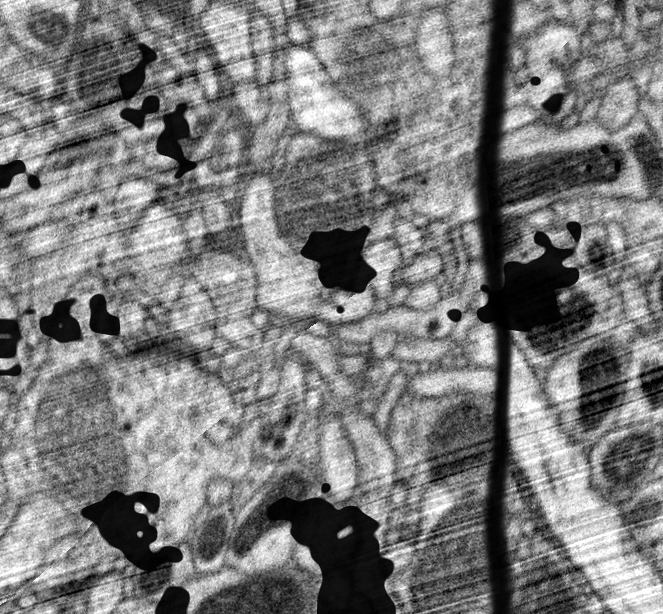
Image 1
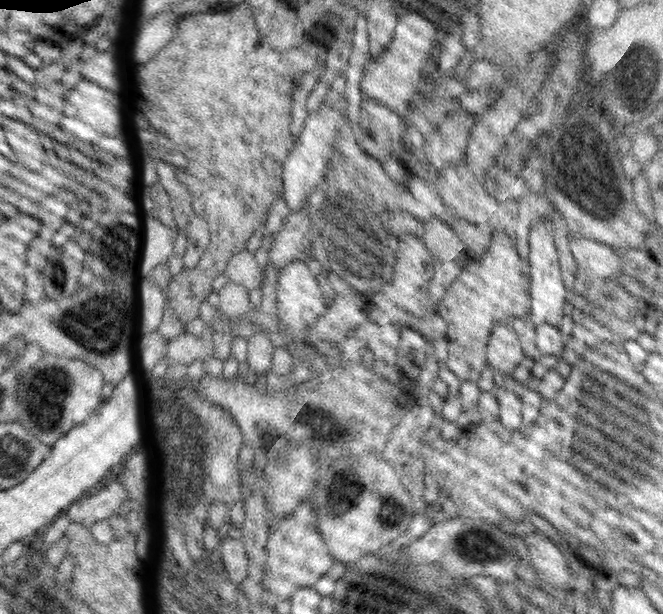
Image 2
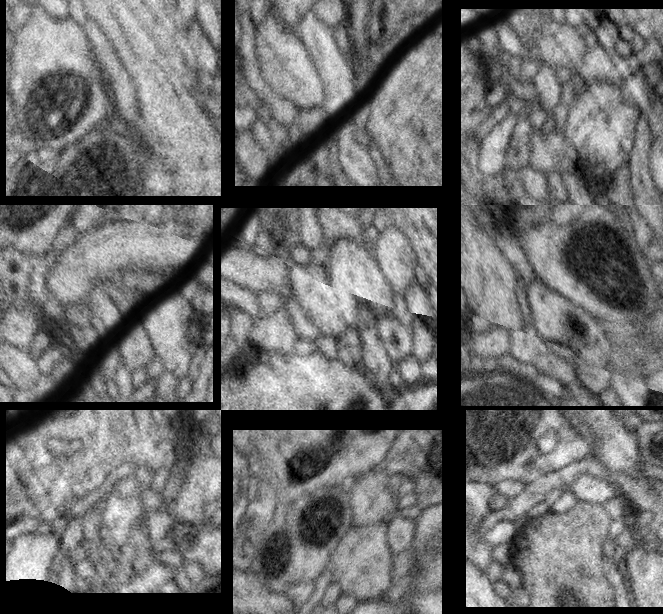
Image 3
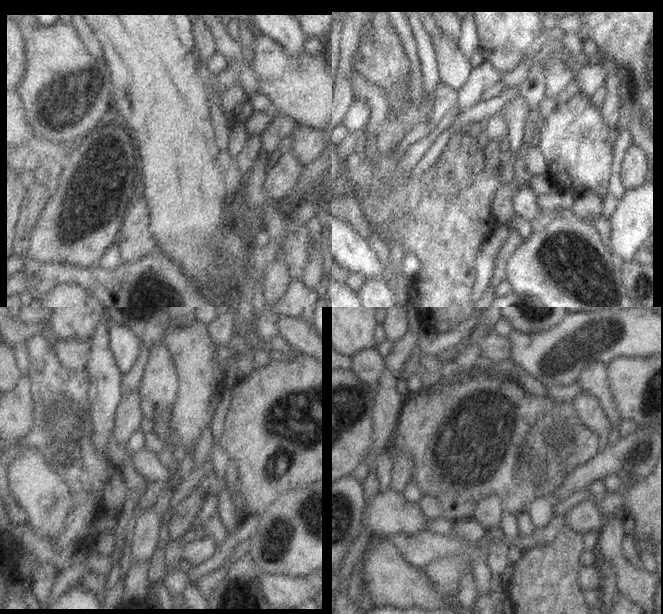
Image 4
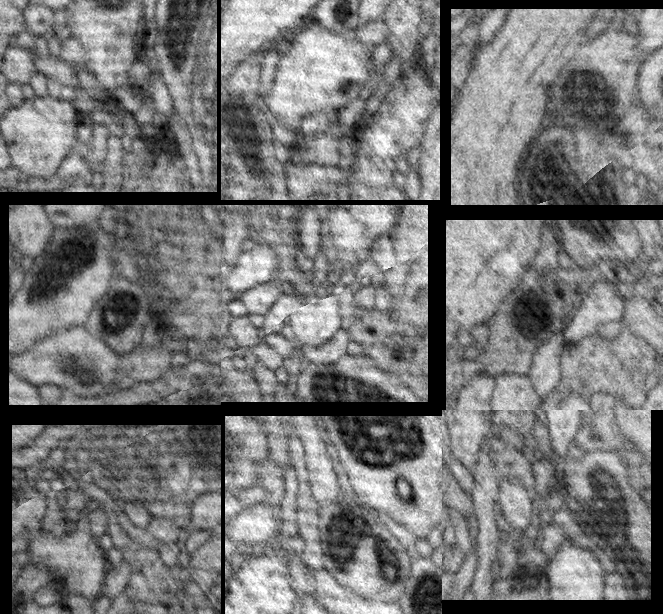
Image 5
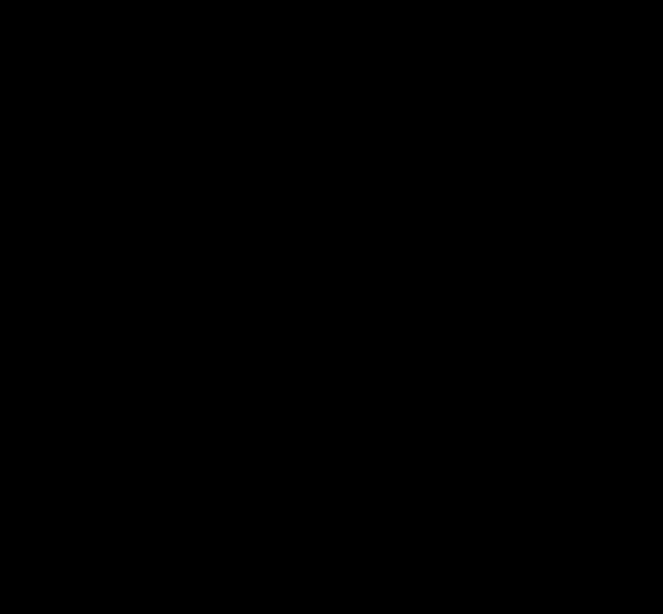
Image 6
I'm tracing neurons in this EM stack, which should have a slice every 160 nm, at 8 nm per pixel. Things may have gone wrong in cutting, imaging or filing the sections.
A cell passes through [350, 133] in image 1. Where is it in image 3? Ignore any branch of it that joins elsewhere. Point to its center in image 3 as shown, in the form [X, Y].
[355, 159]

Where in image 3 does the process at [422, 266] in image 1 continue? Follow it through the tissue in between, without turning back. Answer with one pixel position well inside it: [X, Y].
[395, 258]

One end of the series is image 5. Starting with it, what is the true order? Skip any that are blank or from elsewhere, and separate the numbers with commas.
5, 4, 3, 2, 1

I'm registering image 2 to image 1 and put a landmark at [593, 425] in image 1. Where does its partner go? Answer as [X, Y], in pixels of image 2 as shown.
[50, 425]

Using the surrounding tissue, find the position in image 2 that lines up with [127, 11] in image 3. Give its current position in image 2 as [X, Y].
[534, 5]

